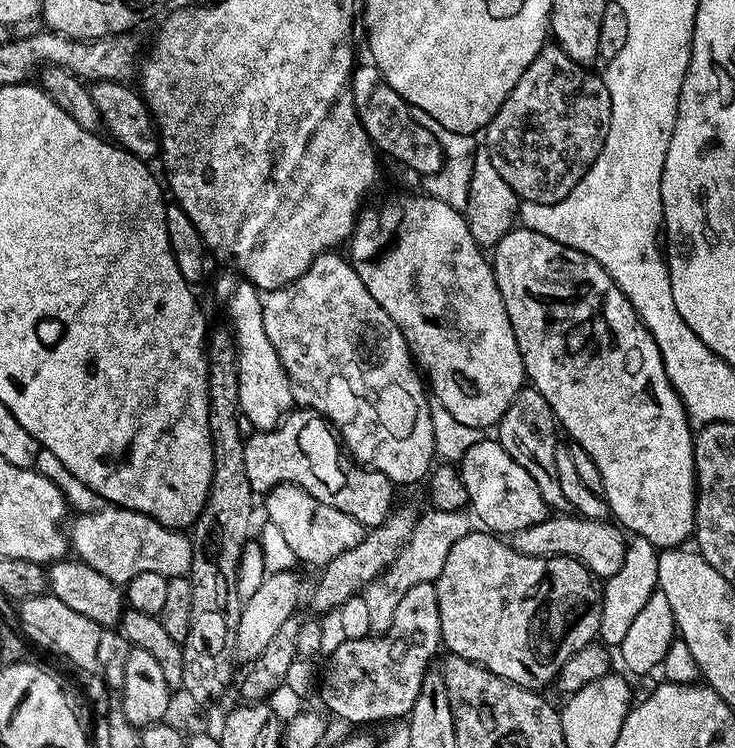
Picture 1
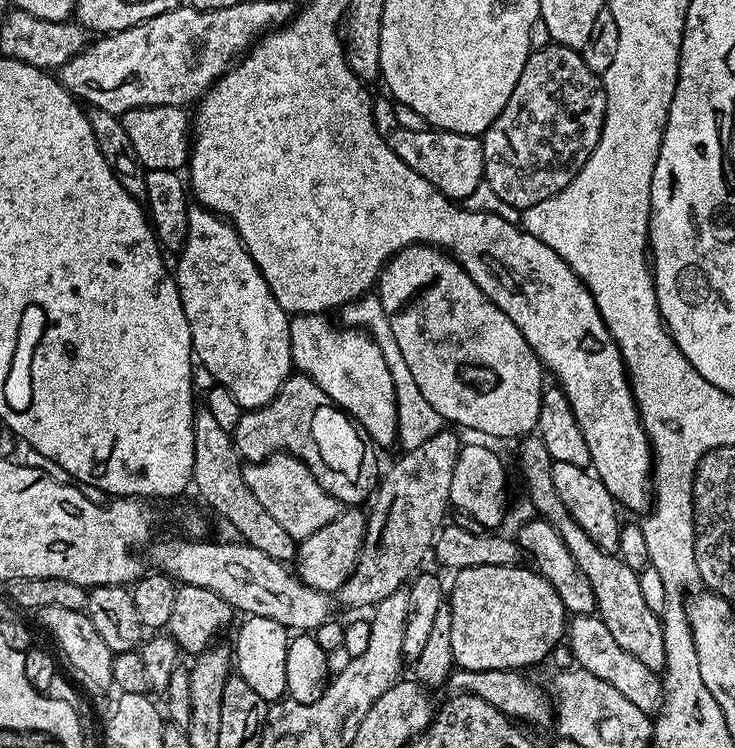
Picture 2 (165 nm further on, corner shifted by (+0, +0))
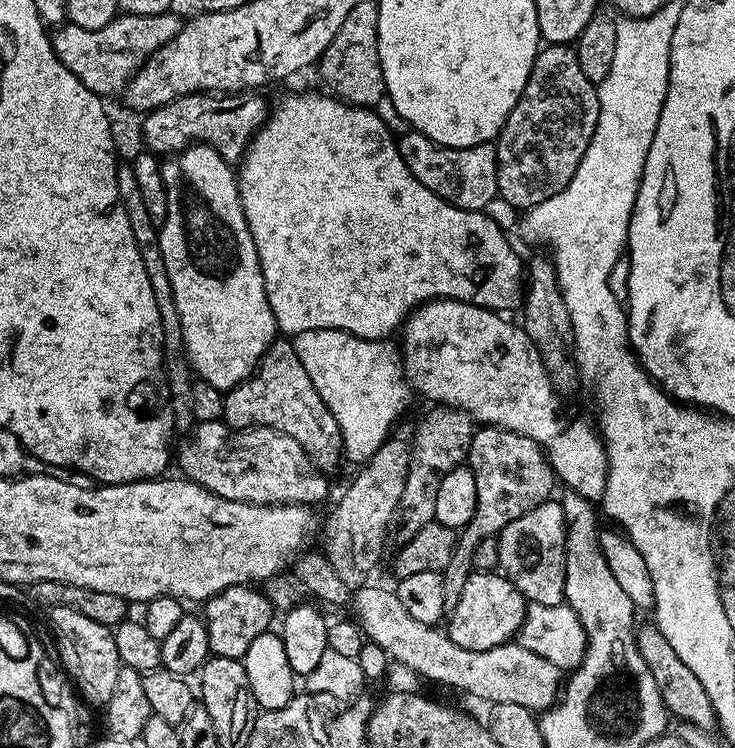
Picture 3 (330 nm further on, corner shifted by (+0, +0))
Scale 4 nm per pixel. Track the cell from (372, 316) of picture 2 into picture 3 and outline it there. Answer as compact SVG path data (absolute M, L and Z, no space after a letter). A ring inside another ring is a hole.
M342 330L298 332L291 343L301 359L302 366L306 366L306 372L310 374L314 388L322 394L340 426L340 432L344 435L344 453L347 459L352 459L356 466L367 464L368 459L393 435L392 427L408 404L410 381L404 375L401 349L397 345L395 348L388 340L367 340Z

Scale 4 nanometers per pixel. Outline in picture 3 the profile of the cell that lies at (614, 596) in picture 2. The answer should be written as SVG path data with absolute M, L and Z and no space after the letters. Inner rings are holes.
M641 623L637 627L636 645L638 654L642 654L646 667L650 669L650 674L658 685L658 694L662 694L662 702L668 707L669 717L675 718L681 724L693 724L706 732L712 732L717 723L710 696L706 694L702 682L698 682L694 670L690 670L690 666L686 666L686 662L682 662L682 658L674 654L674 646L666 642L666 638L656 628L655 623Z

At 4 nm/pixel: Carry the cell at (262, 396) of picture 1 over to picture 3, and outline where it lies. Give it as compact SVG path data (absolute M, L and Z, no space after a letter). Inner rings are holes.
M194 144L167 157L161 163L160 173L162 182L166 186L166 218L158 228L160 245L162 246L162 258L166 262L166 271L170 274L170 286L174 286L174 302L178 306L178 318L182 318L182 334L186 338L188 361L192 365L195 375L210 386L221 390L236 388L244 380L251 379L253 373L260 368L261 360L267 355L273 341L278 336L276 319L270 310L270 302L266 298L266 286L262 278L258 250L254 246L254 238L250 234L250 226L246 222L246 214L242 210L237 173L234 171L233 165L223 160L209 144Z

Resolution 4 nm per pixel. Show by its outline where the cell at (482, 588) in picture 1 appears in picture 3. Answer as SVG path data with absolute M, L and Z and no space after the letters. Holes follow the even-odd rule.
M473 570L466 578L462 598L454 601L452 621L446 624L448 636L465 650L490 650L494 646L509 643L519 633L524 621L526 601L520 591L499 571Z

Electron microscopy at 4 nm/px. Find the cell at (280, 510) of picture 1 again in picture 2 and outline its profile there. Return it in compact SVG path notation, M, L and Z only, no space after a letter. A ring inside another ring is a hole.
M276 452L258 464L248 464L244 476L246 486L262 502L263 509L297 542L310 538L310 534L334 522L342 511L340 500L322 490L308 467L298 457L286 452Z

